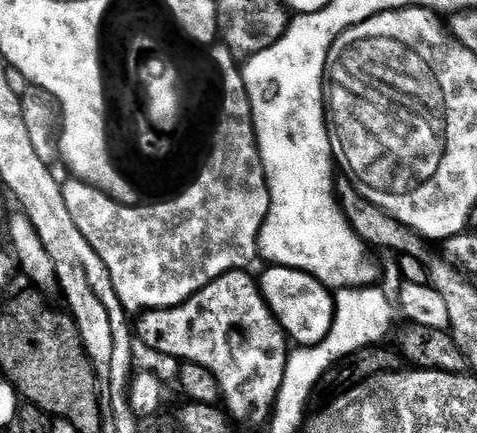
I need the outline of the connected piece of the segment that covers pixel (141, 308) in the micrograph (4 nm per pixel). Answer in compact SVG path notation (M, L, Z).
M242 114L242 118L238 118L244 130L232 130L232 126L218 128L228 130L228 140L214 144L214 156L210 156L202 180L198 180L182 200L174 200L174 204L165 204L159 199L154 204L138 204L133 208L130 204L118 204L122 202L83 180L70 178L62 184L64 206L68 206L72 222L76 222L76 230L80 230L88 246L92 246L100 262L104 262L119 305L127 313L145 314L158 308L180 307L214 279L229 271L249 269L250 263L259 259L258 235L270 209L270 195L254 137L254 123L246 116Z

